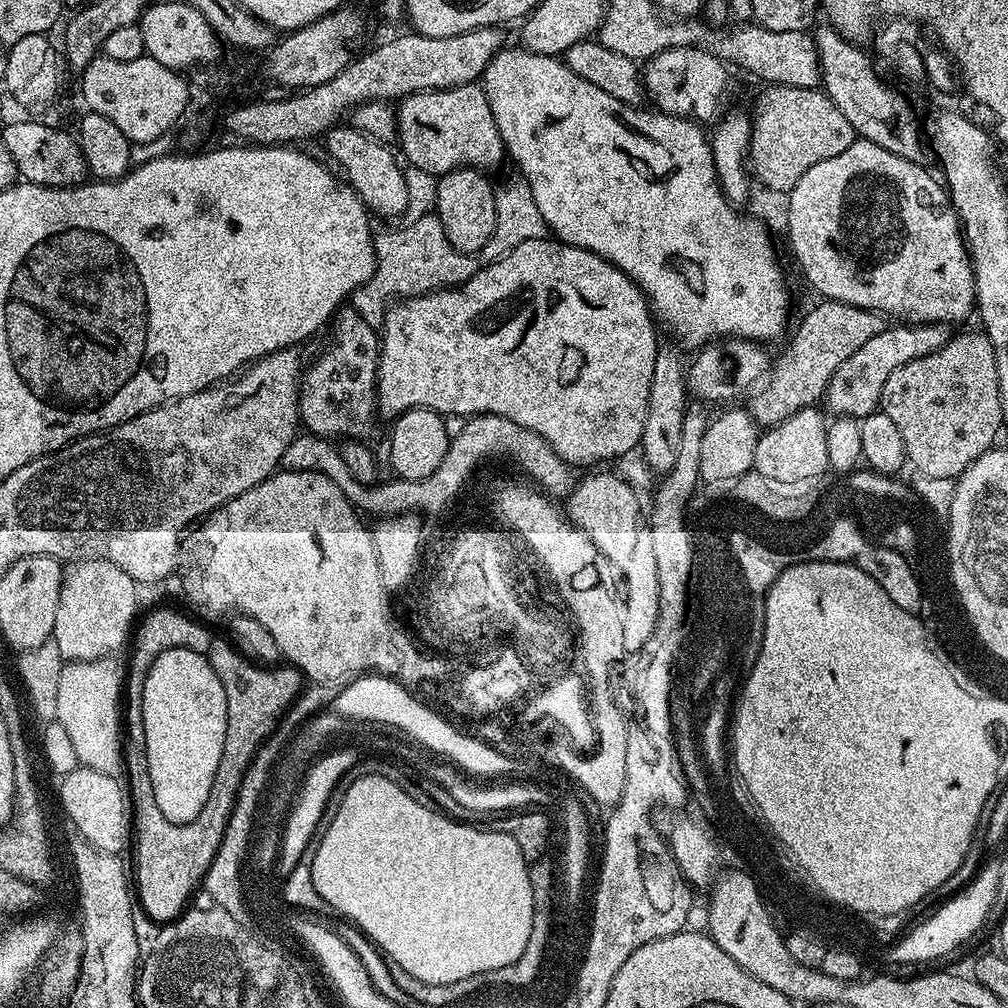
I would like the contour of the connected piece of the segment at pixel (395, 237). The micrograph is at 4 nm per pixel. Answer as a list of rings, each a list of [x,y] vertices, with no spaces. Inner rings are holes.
[[[435,214],[420,216],[413,224],[397,232],[377,231],[372,245],[376,251],[376,269],[369,280],[365,280],[352,293],[350,306],[358,315],[366,318],[371,328],[377,330],[384,327],[384,313],[389,302],[409,296],[427,296],[441,286],[464,284],[482,267],[475,255],[459,252],[450,246],[442,230],[442,222]]]

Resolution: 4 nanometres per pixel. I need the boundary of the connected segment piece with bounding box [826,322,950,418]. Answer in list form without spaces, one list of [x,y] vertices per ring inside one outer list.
[[[896,322],[886,326],[882,334],[876,334],[862,346],[862,350],[854,350],[838,370],[834,370],[834,378],[830,378],[826,393],[827,411],[833,417],[850,416],[863,418],[880,407],[882,390],[886,380],[900,366],[912,359],[925,358],[936,350],[940,350],[949,342],[950,328],[946,324],[909,324]]]

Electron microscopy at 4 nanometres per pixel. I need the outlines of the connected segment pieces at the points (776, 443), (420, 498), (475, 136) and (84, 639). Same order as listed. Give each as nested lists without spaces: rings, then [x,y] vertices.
[[[813,406],[798,410],[798,414],[786,418],[786,422],[775,424],[761,435],[754,454],[755,475],[765,476],[765,481],[776,486],[783,486],[786,483],[804,479],[804,477],[823,477],[829,471],[828,459],[826,458],[826,430],[828,425],[825,413],[823,411],[820,413],[818,409],[819,407]]]
[[[309,432],[298,434],[286,448],[281,467],[287,471],[320,472],[323,476],[330,478],[342,490],[343,496],[351,502],[353,508],[361,513],[385,516],[415,512],[426,514],[428,511],[428,482],[423,482],[422,479],[402,480],[399,478],[391,478],[392,480],[388,482],[381,481],[373,485],[358,482],[344,463],[339,447],[327,437],[315,436]]]
[[[479,83],[453,88],[431,88],[428,92],[411,92],[399,101],[396,135],[403,159],[420,172],[439,178],[455,168],[496,168],[506,160],[502,134],[494,122],[490,102]]]
[[[77,560],[64,569],[58,618],[54,618],[52,639],[65,661],[103,660],[127,645],[134,628],[138,585],[114,562]]]

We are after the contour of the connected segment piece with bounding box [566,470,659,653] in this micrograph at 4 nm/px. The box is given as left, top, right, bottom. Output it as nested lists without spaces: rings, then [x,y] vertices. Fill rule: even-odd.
[[[604,470],[593,471],[596,472],[593,476],[586,477],[577,488],[575,485],[567,493],[566,515],[577,528],[588,534],[593,546],[604,555],[612,568],[618,570],[620,576],[624,575],[622,588],[626,599],[622,604],[622,638],[627,651],[634,653],[650,638],[658,619],[658,574],[652,566],[640,568],[640,556],[636,553],[640,548],[640,500],[635,490],[622,477],[600,471]]]

